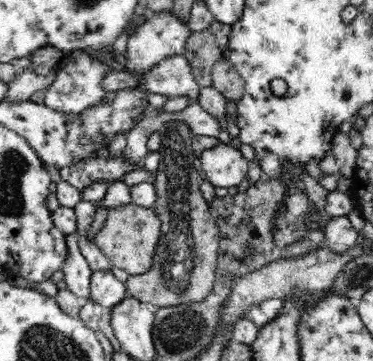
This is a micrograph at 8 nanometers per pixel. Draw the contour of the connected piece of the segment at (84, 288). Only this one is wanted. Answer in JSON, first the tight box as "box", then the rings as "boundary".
{"box":[61,235,93,298],"boundary":[[[74,235],[68,237],[66,244],[68,245],[68,256],[62,265],[61,272],[64,274],[63,280],[67,284],[67,290],[77,297],[89,298],[89,285],[93,270],[79,251]]]}

